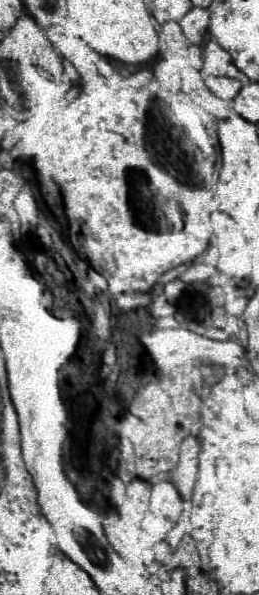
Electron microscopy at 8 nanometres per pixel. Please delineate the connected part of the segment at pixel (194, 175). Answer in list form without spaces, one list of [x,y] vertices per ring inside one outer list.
[[[57,25],[45,27],[45,35],[55,43],[57,53],[81,73],[81,91],[75,107],[79,105],[81,109],[83,129],[87,133],[77,163],[59,177],[59,185],[65,191],[67,215],[71,223],[79,223],[85,231],[83,245],[77,253],[97,273],[117,275],[119,271],[129,271],[131,277],[135,277],[135,291],[151,291],[165,271],[195,261],[207,249],[211,239],[209,211],[193,207],[209,207],[219,175],[219,161],[201,153],[187,137],[187,131],[171,121],[167,103],[159,97],[161,87],[149,69],[135,71],[129,77],[103,77],[87,59],[89,51],[83,41],[71,43],[61,35],[61,27]]]

